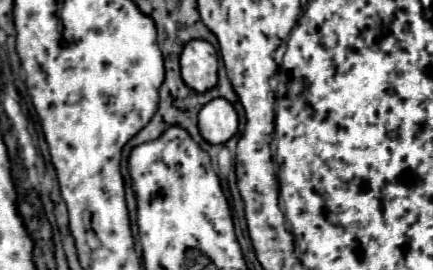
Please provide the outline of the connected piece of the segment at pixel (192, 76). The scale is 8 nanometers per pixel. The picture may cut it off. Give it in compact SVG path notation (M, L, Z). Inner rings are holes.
M190 41L186 43L182 55L182 79L196 93L210 91L218 83L218 55L208 41Z

